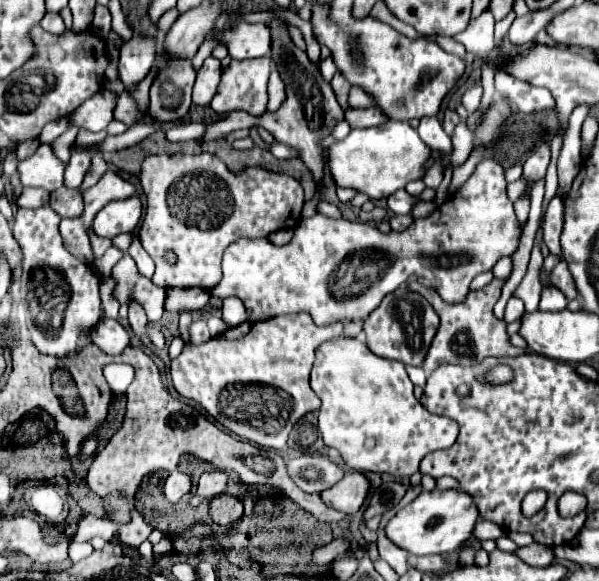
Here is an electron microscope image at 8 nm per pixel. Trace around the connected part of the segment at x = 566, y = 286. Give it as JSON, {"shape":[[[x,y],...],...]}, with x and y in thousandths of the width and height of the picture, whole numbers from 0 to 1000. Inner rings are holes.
{"shape":[[[943,449],[930,453],[930,456],[927,456],[927,463],[920,466],[920,473],[917,473],[917,477],[910,477],[910,473],[903,470],[903,484],[907,484],[907,487],[913,487],[913,484],[917,484],[920,491],[933,494],[933,497],[940,501],[940,508],[943,508],[950,518],[963,511],[960,487],[957,487],[957,477],[953,477],[953,470],[950,470],[950,463],[947,463]]]}

